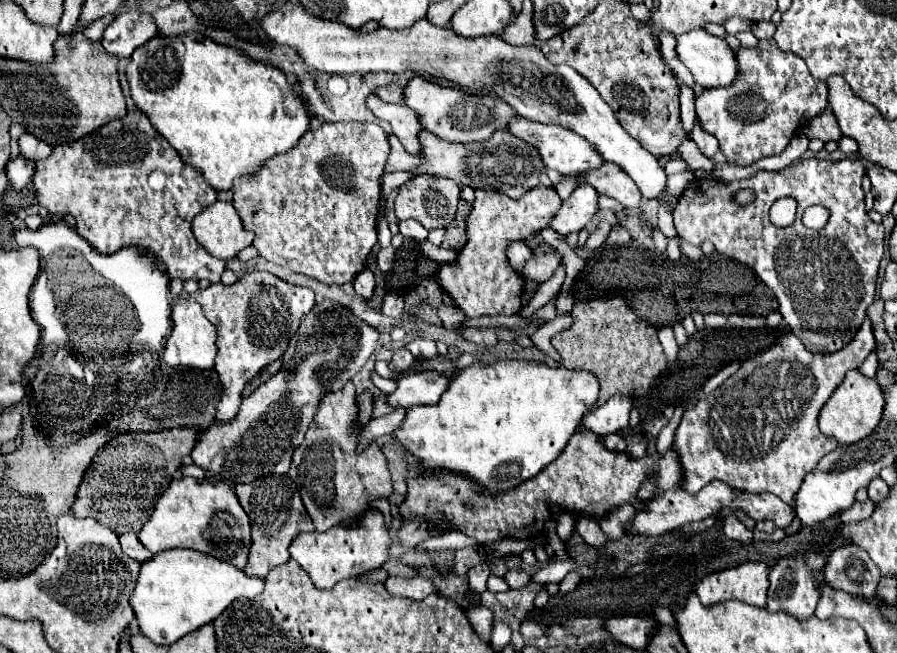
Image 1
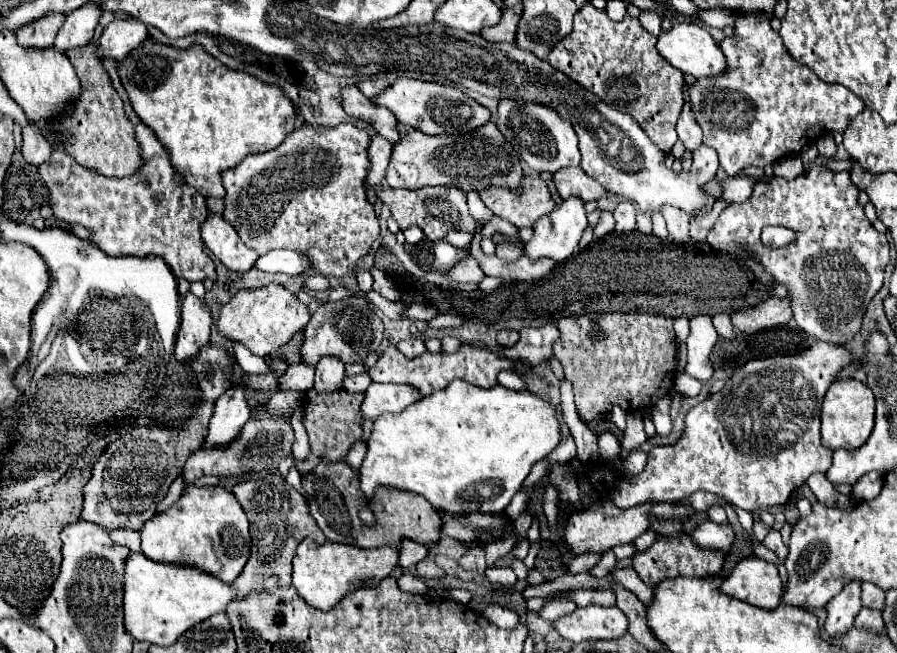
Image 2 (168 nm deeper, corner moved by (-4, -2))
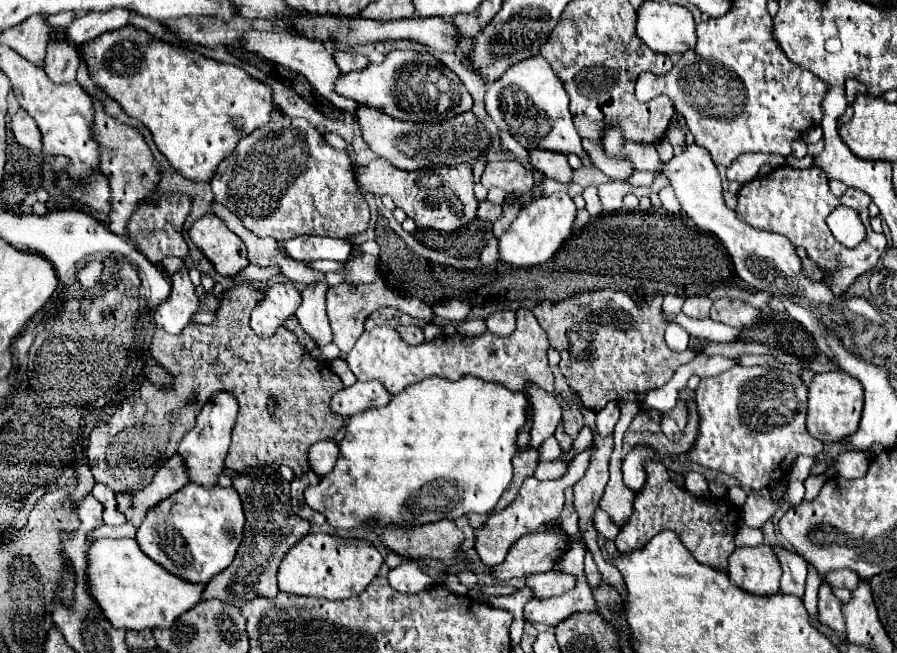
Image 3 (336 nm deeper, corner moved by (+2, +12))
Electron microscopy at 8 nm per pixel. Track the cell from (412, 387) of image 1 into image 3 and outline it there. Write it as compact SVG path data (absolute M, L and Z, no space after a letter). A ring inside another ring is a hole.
M355 382L349 388L341 388L339 392L333 394L331 398L331 410L343 418L349 418L353 414L365 412L369 408L381 408L391 400L389 392L373 382Z

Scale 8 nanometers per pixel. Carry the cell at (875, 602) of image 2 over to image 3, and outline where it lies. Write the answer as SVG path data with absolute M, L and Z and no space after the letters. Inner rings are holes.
M833 570L833 572L827 572L825 578L831 586L839 586L839 588L847 588L847 590L853 590L853 586L857 586L861 582L861 578L849 570Z

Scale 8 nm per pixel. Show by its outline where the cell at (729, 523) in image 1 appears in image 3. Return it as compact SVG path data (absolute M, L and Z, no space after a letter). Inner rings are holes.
M689 470L689 472L683 474L683 478L685 478L685 488L687 488L689 492L693 492L695 496L709 496L707 480L705 480L703 474Z

